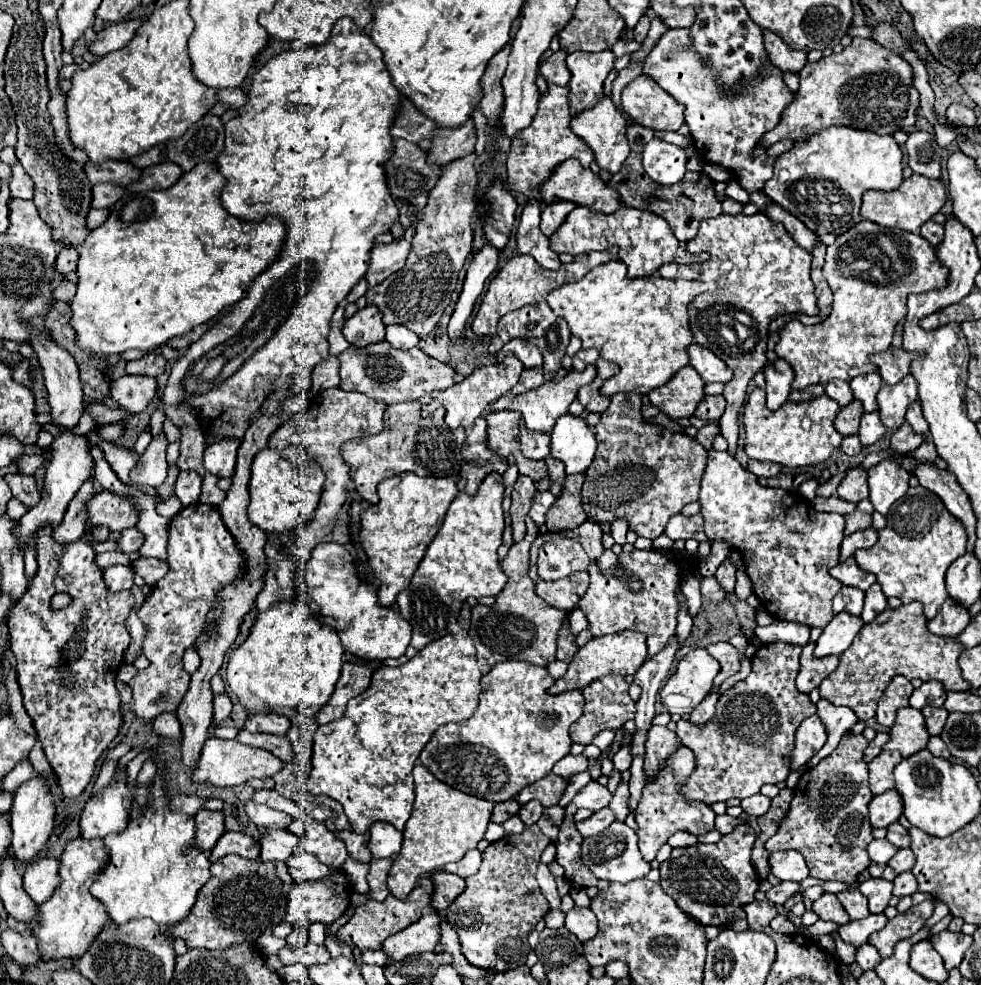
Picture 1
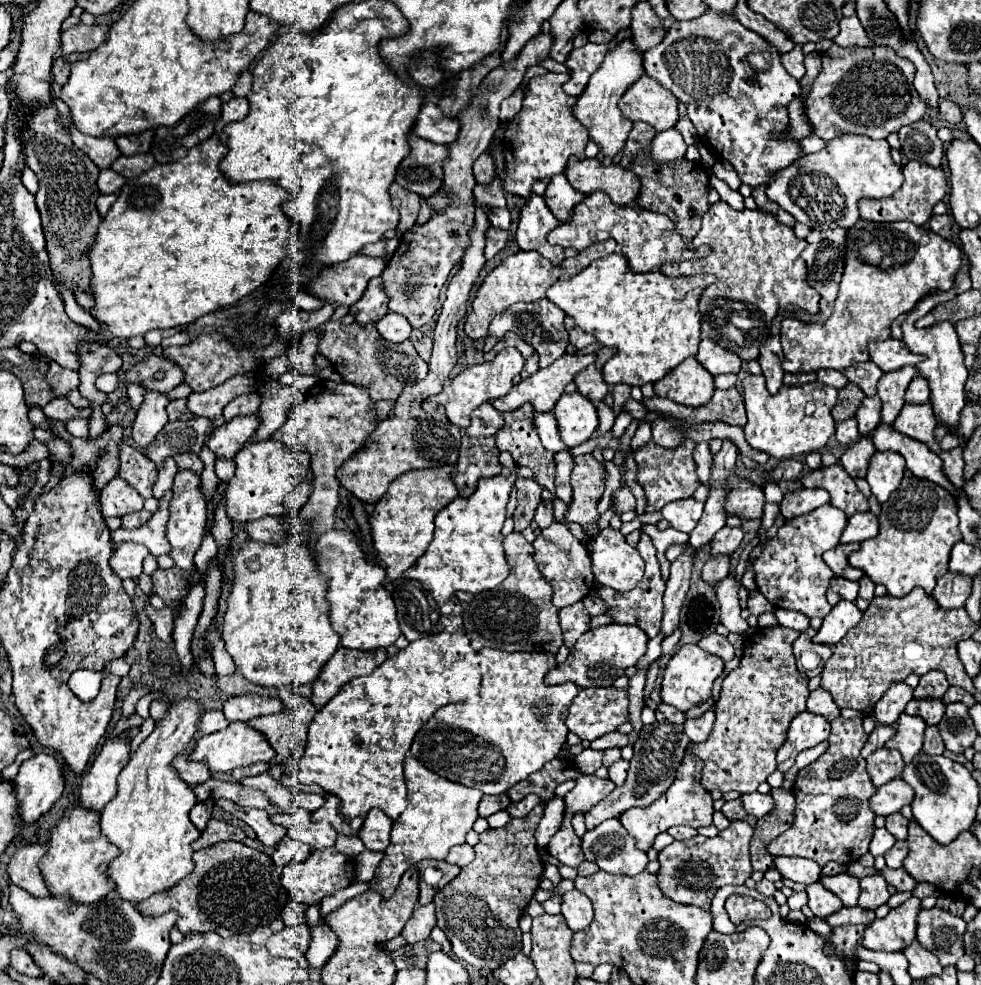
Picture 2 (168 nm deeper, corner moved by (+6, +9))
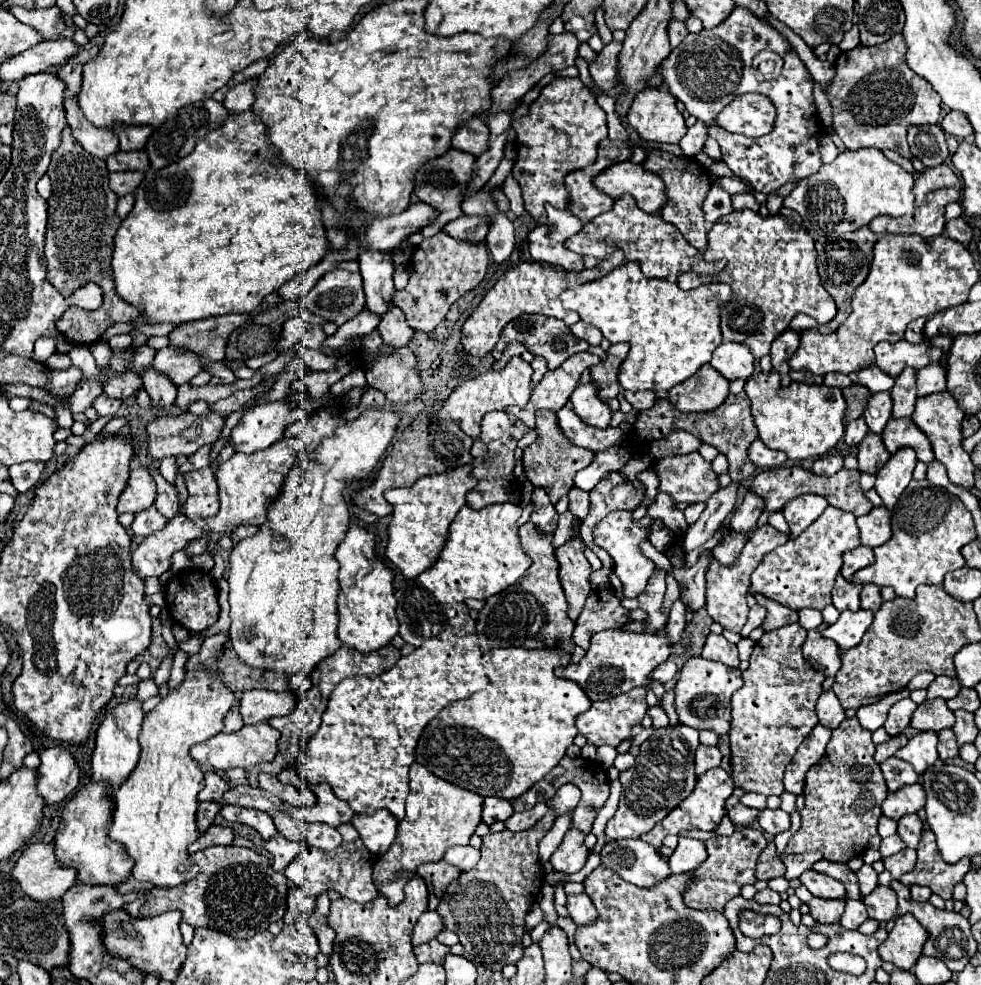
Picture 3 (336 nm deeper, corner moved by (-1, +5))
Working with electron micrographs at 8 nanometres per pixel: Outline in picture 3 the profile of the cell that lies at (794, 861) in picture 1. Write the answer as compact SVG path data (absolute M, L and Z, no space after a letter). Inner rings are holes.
M807 870L799 876L801 884L807 886L807 890L817 896L817 898L845 898L845 888L841 882L829 878L829 876L823 876L819 872L813 872L813 870Z

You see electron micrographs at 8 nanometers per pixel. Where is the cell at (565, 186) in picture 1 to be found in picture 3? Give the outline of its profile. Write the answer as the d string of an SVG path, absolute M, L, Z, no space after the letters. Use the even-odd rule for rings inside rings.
M613 164L595 178L595 186L611 198L631 194L637 200L637 206L647 214L659 212L667 202L663 180L653 172L647 172L643 164Z

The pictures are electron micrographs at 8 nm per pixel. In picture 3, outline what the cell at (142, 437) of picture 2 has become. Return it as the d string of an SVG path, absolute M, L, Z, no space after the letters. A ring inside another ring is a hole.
M147 366L147 370L143 372L143 386L155 406L169 406L175 402L177 396L175 384L171 384L171 380L163 376L163 372L155 372L153 366Z

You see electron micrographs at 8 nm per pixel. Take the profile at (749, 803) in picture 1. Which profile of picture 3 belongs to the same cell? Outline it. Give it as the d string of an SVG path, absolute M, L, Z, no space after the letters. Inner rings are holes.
M765 808L765 810L761 810L761 814L759 814L757 820L759 820L761 830L767 832L767 834L771 834L771 836L777 836L779 832L785 832L785 830L791 828L789 814L783 812L781 808L779 808L779 810L769 810L769 808Z

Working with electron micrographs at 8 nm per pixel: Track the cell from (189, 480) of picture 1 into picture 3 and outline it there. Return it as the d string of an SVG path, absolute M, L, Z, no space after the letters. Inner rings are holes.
M207 444L207 446L199 448L199 450L189 458L187 468L189 468L189 470L199 470L199 468L209 466L209 464L211 464L211 446Z

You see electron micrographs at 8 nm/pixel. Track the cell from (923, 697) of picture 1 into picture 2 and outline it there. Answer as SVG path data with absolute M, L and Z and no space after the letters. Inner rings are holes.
M928 672L924 676L920 676L918 686L914 688L914 698L942 698L944 692L948 690L948 680L944 676L944 672Z

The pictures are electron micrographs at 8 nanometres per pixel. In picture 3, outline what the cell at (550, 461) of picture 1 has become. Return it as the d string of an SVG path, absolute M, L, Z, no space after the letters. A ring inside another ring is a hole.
M573 488L571 492L569 492L569 510L579 518L579 520L583 520L585 516L587 516L587 512L589 512L589 492L585 492L585 490L579 490L579 488Z

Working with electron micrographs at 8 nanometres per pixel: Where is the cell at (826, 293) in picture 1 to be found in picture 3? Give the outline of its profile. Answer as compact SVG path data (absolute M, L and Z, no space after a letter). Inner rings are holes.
M859 228L855 232L837 236L831 242L817 242L815 250L817 250L817 268L819 268L819 276L823 282L823 288L831 294L831 298L837 302L837 316L827 324L829 332L835 332L843 320L851 314L851 296L855 292L855 288L859 284L863 284L863 280L867 278L867 272L871 268L871 248L877 240L877 234L871 232L869 228Z

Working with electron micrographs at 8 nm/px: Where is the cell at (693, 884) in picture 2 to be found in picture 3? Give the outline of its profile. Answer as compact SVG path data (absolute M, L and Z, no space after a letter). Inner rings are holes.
M737 828L731 836L717 836L707 840L709 858L695 870L695 884L691 884L683 896L685 904L695 910L719 910L723 912L725 904L739 896L745 884L755 884L755 864L761 850L767 846L767 840L761 830L755 828Z

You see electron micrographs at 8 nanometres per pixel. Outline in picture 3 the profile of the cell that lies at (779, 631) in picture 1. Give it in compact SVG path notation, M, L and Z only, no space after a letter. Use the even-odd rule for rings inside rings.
M799 610L799 624L805 628L805 630L811 630L811 628L817 628L819 624L823 622L821 618L821 612L819 610Z

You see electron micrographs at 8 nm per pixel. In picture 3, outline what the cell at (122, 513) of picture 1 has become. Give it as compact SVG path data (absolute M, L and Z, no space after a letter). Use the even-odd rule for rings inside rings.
M139 466L131 470L131 478L127 482L127 488L119 496L117 512L141 512L149 508L155 502L155 480L147 472L147 468Z

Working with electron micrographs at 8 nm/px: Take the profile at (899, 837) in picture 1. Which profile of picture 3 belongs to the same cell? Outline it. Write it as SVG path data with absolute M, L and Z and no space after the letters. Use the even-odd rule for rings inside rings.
M907 814L899 820L899 828L897 834L901 836L901 840L909 846L909 848L917 848L919 840L921 840L921 832L923 832L923 822L919 820L917 814Z

